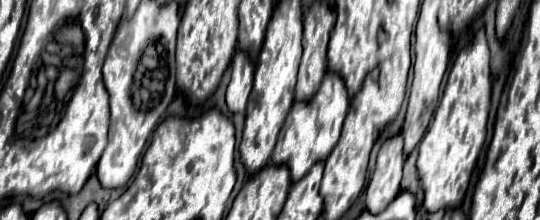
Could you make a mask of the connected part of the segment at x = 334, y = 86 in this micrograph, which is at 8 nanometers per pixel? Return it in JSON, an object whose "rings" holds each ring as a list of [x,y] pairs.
{"rings":[[[327,71],[321,81],[321,87],[309,101],[295,101],[291,105],[285,125],[277,137],[277,145],[273,149],[271,161],[275,161],[277,165],[279,163],[287,165],[293,181],[301,179],[311,169],[313,163],[325,161],[325,157],[329,157],[333,145],[339,141],[347,107],[349,107],[349,95],[347,95],[343,79],[337,73]]]}

